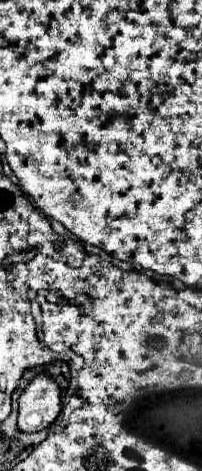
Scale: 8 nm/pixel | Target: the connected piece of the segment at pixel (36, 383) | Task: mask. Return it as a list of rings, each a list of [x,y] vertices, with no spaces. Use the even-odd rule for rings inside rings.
[[[38,373],[18,399],[20,431],[46,429],[62,409],[62,389],[48,373]]]

